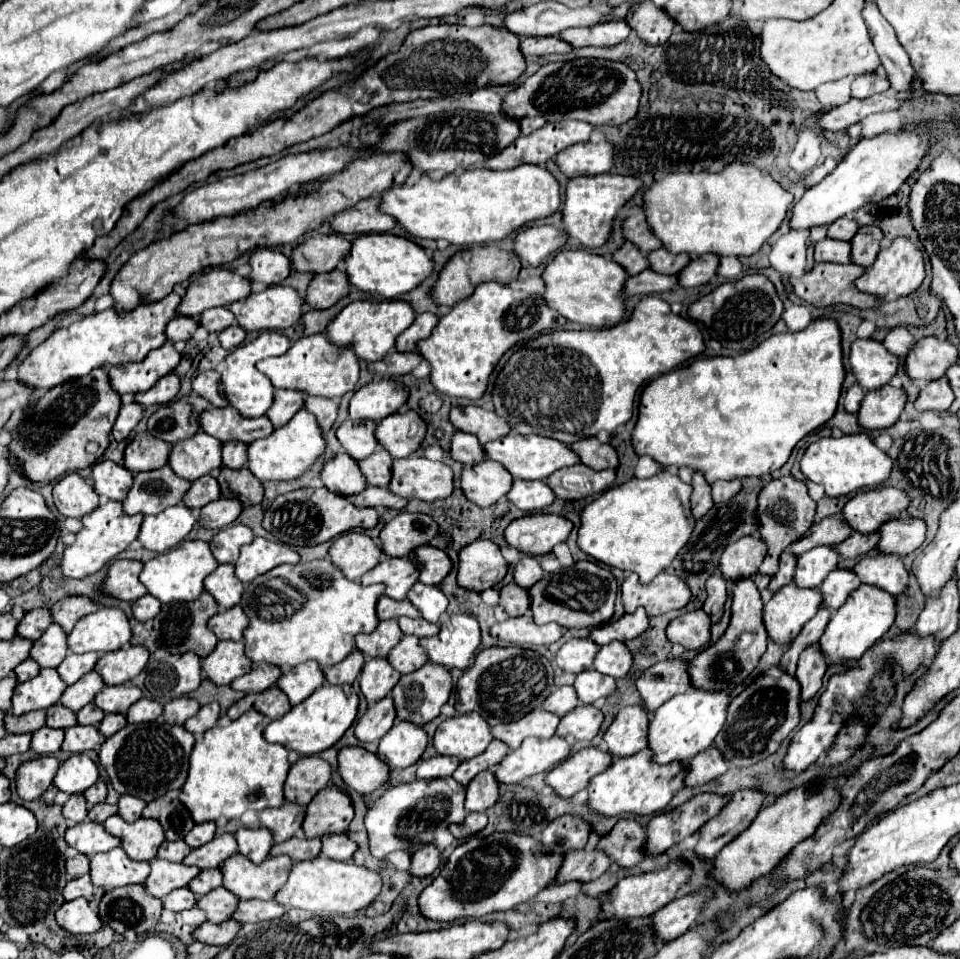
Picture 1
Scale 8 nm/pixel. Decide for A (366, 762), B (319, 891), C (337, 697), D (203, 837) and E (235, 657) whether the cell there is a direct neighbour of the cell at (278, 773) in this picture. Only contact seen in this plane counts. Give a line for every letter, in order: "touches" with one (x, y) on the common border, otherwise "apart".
A: apart
B: apart
C: touches (271, 743)
D: touches (205, 822)
E: apart

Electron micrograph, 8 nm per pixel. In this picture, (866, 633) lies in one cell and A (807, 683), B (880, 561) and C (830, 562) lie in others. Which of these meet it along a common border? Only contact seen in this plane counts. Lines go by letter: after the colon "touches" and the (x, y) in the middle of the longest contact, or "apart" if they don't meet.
A: touches (822, 653)
B: touches (878, 588)
C: apart

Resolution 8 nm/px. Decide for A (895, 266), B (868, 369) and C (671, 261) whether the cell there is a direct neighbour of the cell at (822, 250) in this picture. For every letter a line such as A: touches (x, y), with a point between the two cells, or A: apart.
A: apart
B: apart
C: apart

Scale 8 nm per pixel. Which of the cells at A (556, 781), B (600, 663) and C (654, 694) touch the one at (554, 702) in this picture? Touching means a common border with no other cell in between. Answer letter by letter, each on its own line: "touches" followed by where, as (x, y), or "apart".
A: apart
B: apart
C: apart

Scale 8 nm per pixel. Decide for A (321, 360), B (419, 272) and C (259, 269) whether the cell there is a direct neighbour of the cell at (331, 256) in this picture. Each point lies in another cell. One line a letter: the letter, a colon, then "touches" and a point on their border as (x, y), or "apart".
A: apart
B: touches (345, 253)
C: touches (290, 262)

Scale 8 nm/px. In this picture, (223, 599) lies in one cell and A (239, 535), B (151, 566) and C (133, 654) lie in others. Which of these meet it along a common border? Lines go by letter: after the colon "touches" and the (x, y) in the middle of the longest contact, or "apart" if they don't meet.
A: touches (227, 563)
B: touches (207, 576)
C: apart

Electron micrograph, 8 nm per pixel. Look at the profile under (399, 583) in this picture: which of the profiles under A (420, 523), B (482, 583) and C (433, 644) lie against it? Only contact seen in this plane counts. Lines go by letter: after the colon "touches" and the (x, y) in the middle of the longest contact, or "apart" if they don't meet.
A: touches (397, 557)
B: apart
C: apart

